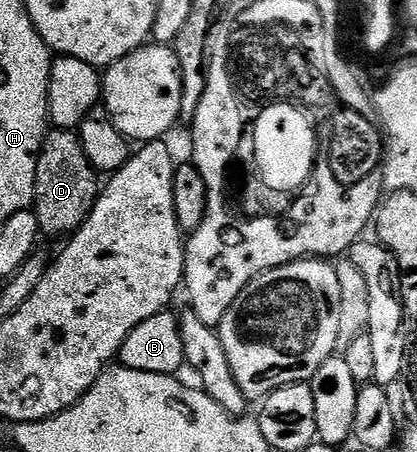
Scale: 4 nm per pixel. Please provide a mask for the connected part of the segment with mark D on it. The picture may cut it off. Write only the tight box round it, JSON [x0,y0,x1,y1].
[33,128,101,238]

